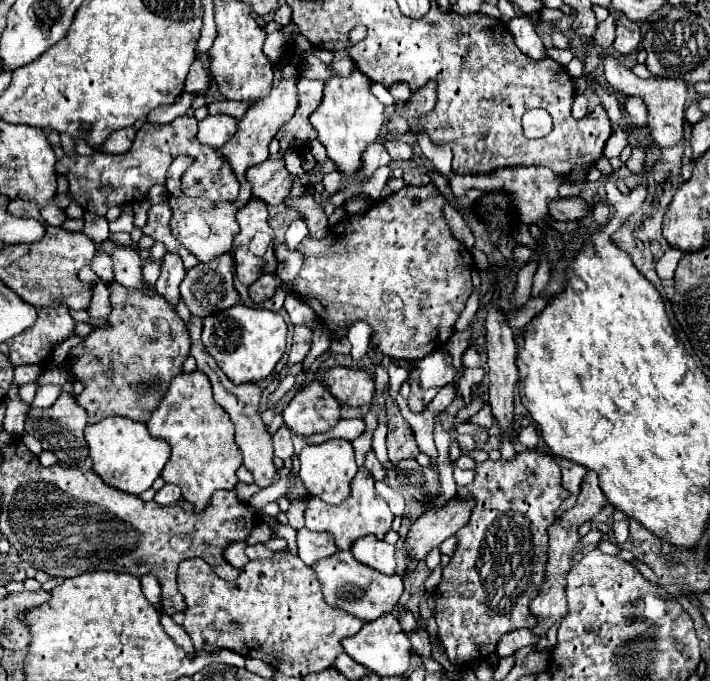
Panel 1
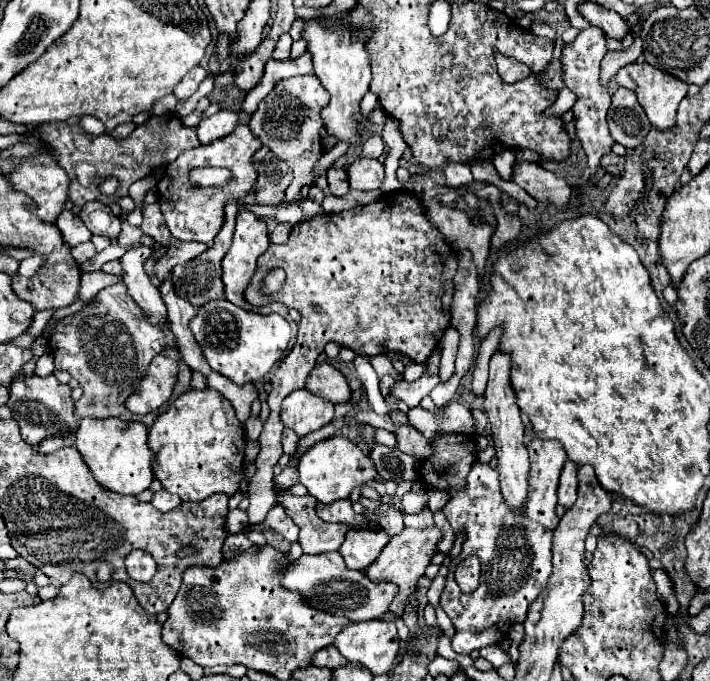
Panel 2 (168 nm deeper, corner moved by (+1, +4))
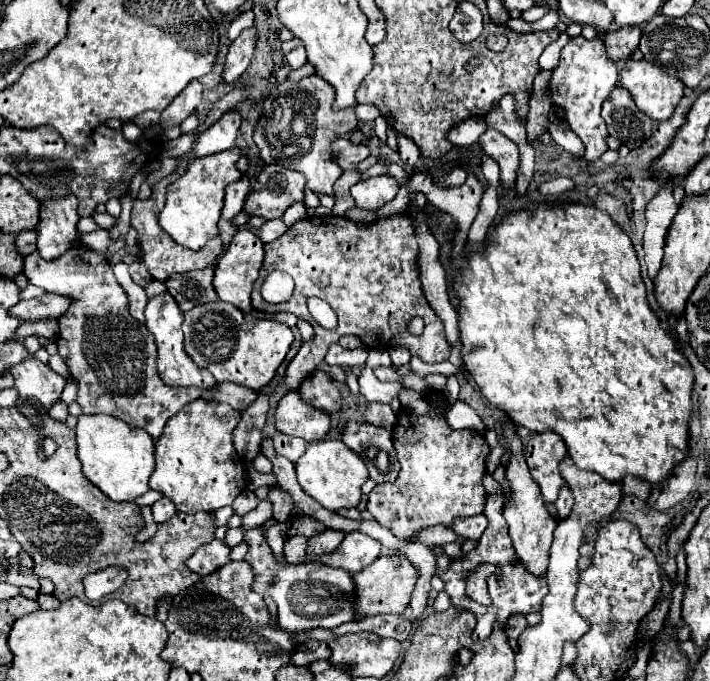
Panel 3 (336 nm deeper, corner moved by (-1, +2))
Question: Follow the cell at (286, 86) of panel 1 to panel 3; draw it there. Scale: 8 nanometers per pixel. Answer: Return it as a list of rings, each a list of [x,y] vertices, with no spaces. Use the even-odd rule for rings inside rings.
[[[240,149],[222,151],[218,155],[208,155],[194,159],[188,165],[186,175],[174,181],[166,193],[166,205],[160,213],[160,227],[182,247],[198,251],[218,235],[218,221],[224,205],[224,187],[232,181],[240,179],[240,171],[236,169],[236,161],[240,157]]]

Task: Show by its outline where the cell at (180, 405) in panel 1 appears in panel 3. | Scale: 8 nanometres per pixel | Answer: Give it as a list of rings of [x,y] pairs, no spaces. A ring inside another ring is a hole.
[[[196,399],[182,413],[166,423],[162,437],[156,441],[156,471],[150,477],[150,489],[174,501],[176,509],[188,515],[198,511],[212,513],[232,501],[246,489],[244,459],[232,445],[232,431],[240,421],[240,411],[226,405],[208,405]]]

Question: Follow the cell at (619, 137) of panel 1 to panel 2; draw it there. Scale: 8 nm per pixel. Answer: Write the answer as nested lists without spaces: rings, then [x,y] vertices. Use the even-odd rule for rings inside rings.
[[[590,25],[588,29],[580,31],[580,35],[574,39],[574,43],[568,43],[564,47],[564,55],[562,55],[562,67],[564,67],[564,83],[566,87],[578,95],[578,101],[574,103],[572,111],[574,111],[574,119],[576,119],[576,131],[578,131],[578,139],[588,155],[588,169],[590,173],[596,175],[598,171],[598,163],[600,157],[612,151],[614,139],[608,131],[608,107],[610,107],[610,93],[608,89],[604,89],[598,83],[598,75],[600,75],[600,61],[604,59],[604,55],[608,53],[606,47],[606,35],[604,31],[600,31],[600,27]]]

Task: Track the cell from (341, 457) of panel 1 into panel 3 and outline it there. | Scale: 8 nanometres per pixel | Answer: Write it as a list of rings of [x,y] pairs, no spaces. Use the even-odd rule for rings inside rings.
[[[338,439],[310,443],[306,453],[296,461],[296,473],[300,487],[328,511],[338,511],[340,507],[356,507],[362,497],[360,487],[368,479],[364,461]]]

